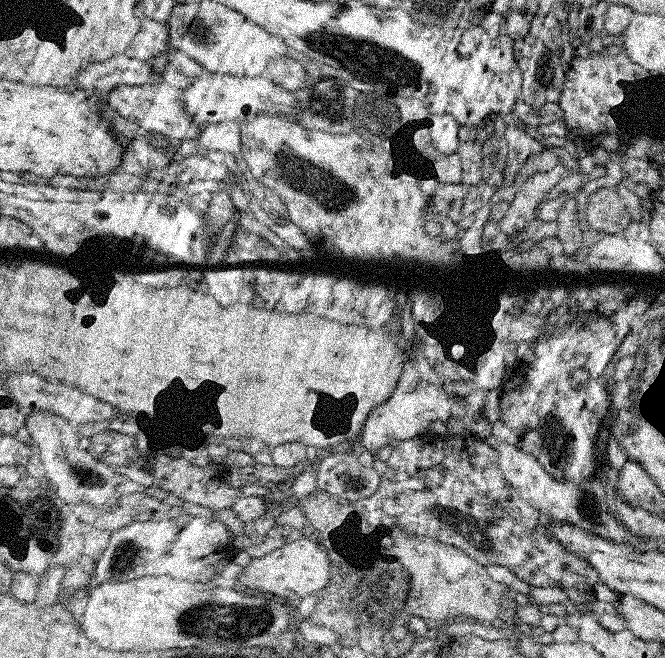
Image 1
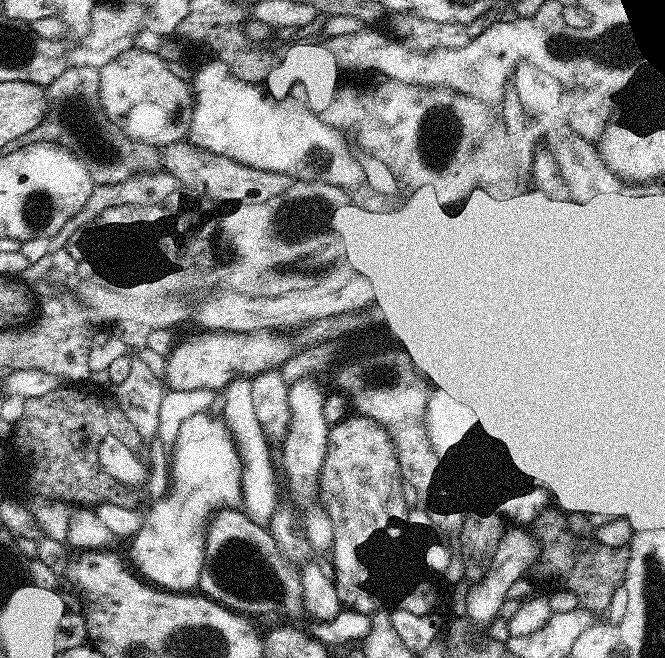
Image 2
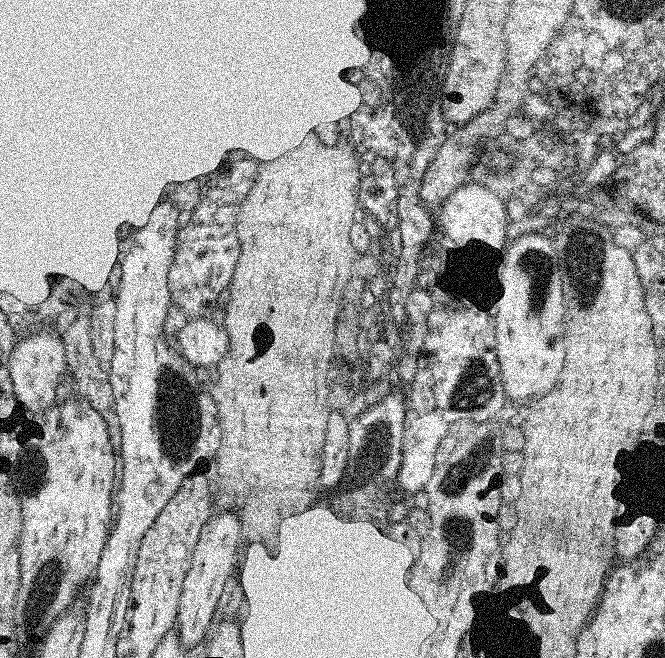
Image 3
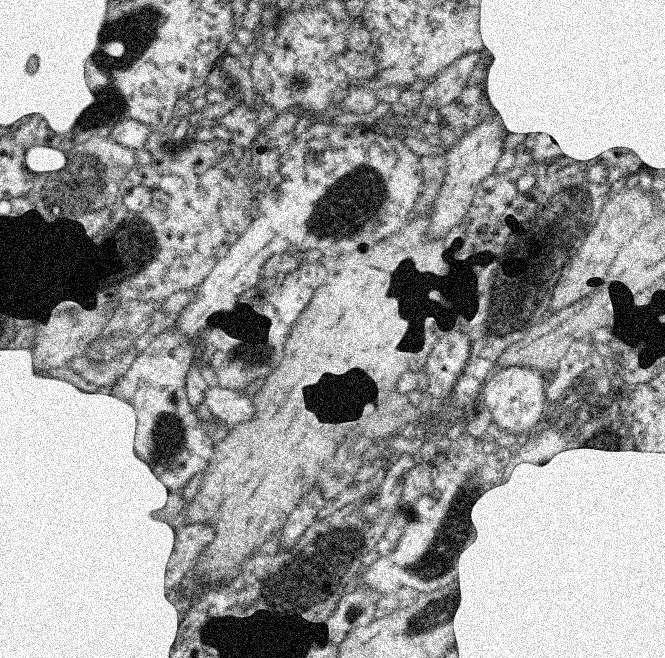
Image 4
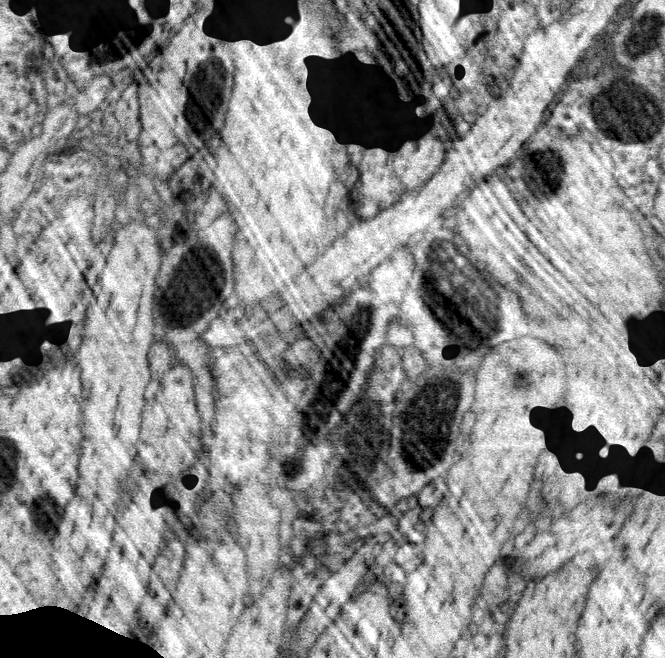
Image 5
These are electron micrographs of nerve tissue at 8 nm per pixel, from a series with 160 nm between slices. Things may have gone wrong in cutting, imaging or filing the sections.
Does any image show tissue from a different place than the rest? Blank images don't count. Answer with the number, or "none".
2

